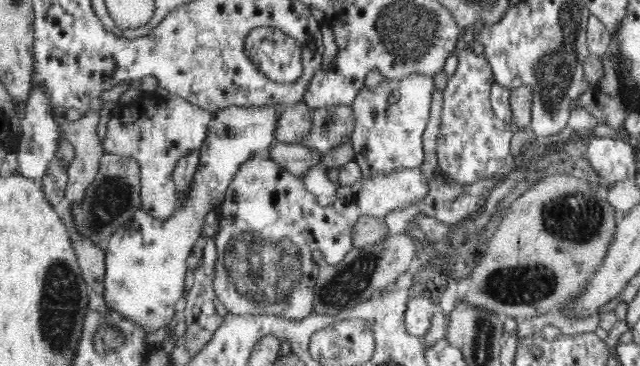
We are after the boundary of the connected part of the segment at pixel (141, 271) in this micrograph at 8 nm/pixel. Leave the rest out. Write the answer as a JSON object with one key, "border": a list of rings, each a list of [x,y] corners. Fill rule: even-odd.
{"border":[[[276,103],[271,106],[255,107],[254,109],[252,109],[252,107],[247,107],[246,109],[243,109],[243,107],[231,106],[222,110],[217,110],[216,112],[213,113],[214,118],[211,120],[211,123],[209,123],[209,127],[207,128],[207,133],[205,139],[203,140],[203,143],[200,144],[199,149],[200,156],[198,161],[199,167],[196,168],[196,171],[192,176],[192,180],[189,181],[189,183],[187,183],[187,185],[185,185],[183,189],[179,189],[178,206],[176,207],[176,210],[173,212],[173,215],[171,215],[169,219],[161,219],[161,220],[153,219],[153,217],[151,217],[149,213],[142,211],[140,207],[140,209],[135,211],[135,213],[131,217],[131,219],[139,223],[139,229],[131,228],[131,226],[125,226],[125,224],[122,224],[120,226],[120,229],[117,230],[110,237],[108,244],[104,249],[106,256],[105,256],[105,278],[104,278],[104,294],[103,294],[106,307],[109,310],[118,311],[119,315],[122,315],[125,319],[132,321],[137,327],[140,327],[140,329],[142,329],[145,333],[152,333],[153,331],[157,331],[157,329],[161,329],[161,327],[165,327],[169,324],[171,319],[173,319],[175,313],[174,305],[177,303],[177,301],[179,301],[179,299],[181,299],[181,297],[184,297],[184,293],[190,281],[191,272],[187,269],[187,257],[191,255],[191,251],[193,251],[193,247],[195,247],[197,239],[199,239],[199,237],[203,236],[204,234],[203,223],[205,221],[205,215],[207,215],[209,211],[214,210],[214,208],[218,206],[219,203],[222,201],[222,197],[225,195],[228,185],[235,178],[237,171],[242,167],[242,163],[249,161],[249,159],[251,159],[251,157],[253,157],[253,155],[255,154],[259,154],[262,151],[267,151],[270,145],[275,141],[274,131],[276,128],[276,121],[281,111],[281,108],[282,107],[276,105]]]}

